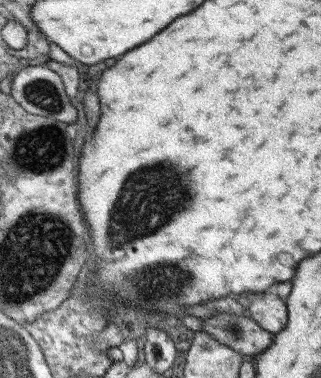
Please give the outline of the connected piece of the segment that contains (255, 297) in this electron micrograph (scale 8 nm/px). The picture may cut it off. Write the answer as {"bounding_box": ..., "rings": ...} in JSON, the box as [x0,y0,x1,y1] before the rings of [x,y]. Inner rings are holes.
{"bounding_box":[236,291,288,334],"rings":[[[243,291],[236,298],[250,310],[250,317],[265,331],[276,334],[287,325],[288,309],[286,303],[278,295]]]}

